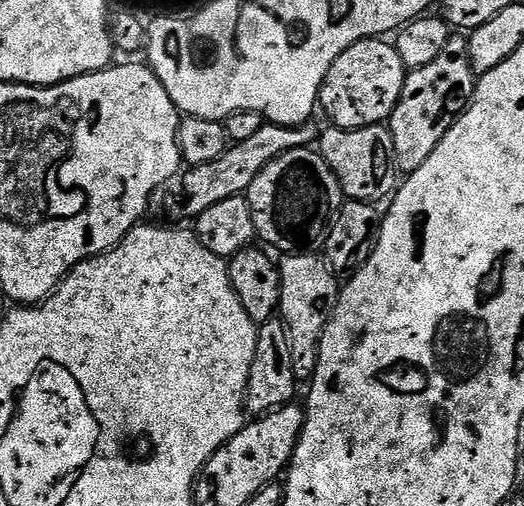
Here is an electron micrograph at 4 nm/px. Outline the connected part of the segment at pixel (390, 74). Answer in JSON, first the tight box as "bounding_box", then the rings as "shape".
{"bounding_box":[318,37,408,129],"shape":[[[369,37],[366,41],[348,47],[348,51],[341,53],[336,59],[336,63],[332,63],[332,67],[318,92],[318,104],[321,112],[326,112],[326,117],[330,120],[327,122],[333,128],[359,129],[360,127],[372,127],[389,122],[392,111],[404,91],[408,70],[400,59],[397,44],[390,42],[389,45],[386,41],[389,40]]]}

